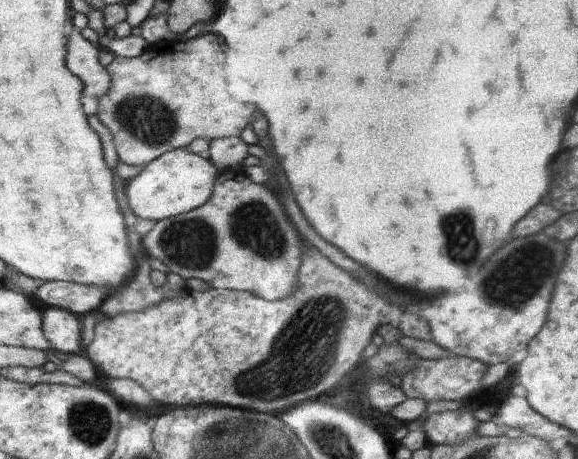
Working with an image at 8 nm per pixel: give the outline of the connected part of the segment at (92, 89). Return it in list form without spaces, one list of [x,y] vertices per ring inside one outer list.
[[[74,27],[72,31],[72,51],[68,51],[68,67],[76,71],[83,83],[83,95],[103,98],[110,89],[109,71],[98,60],[99,45],[86,40],[81,31]]]

